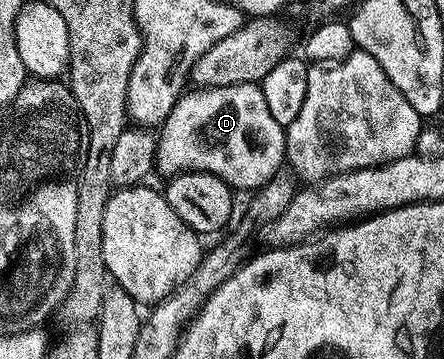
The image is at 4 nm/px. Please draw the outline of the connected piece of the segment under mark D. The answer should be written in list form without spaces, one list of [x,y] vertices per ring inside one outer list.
[[[258,84],[230,85],[192,94],[180,98],[158,130],[158,172],[216,173],[232,190],[256,191],[284,168],[287,135],[269,112]]]

